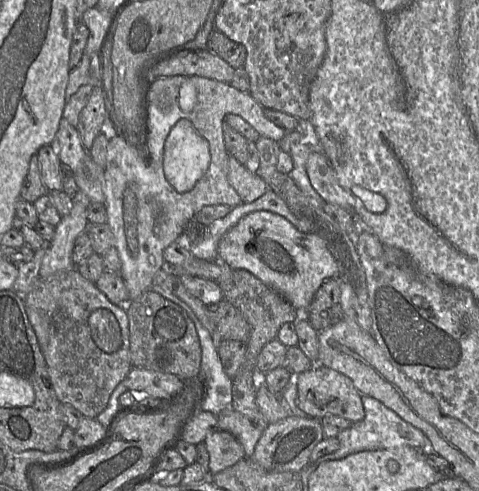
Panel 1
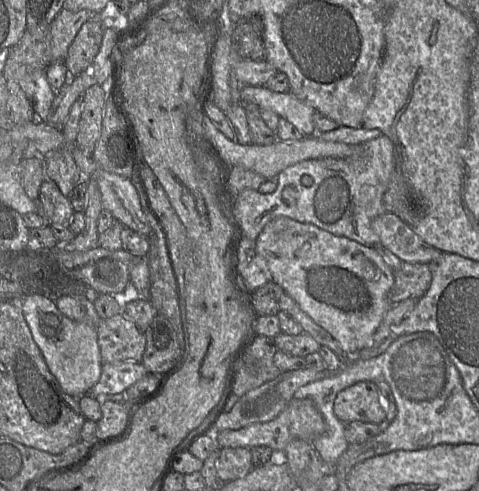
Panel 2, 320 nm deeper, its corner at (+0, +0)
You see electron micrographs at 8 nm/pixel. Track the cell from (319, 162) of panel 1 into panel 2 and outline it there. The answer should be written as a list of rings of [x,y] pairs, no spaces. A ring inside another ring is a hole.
[[[386,212],[371,221],[379,243],[403,262],[428,264],[441,255],[441,251],[423,241],[403,220]]]

